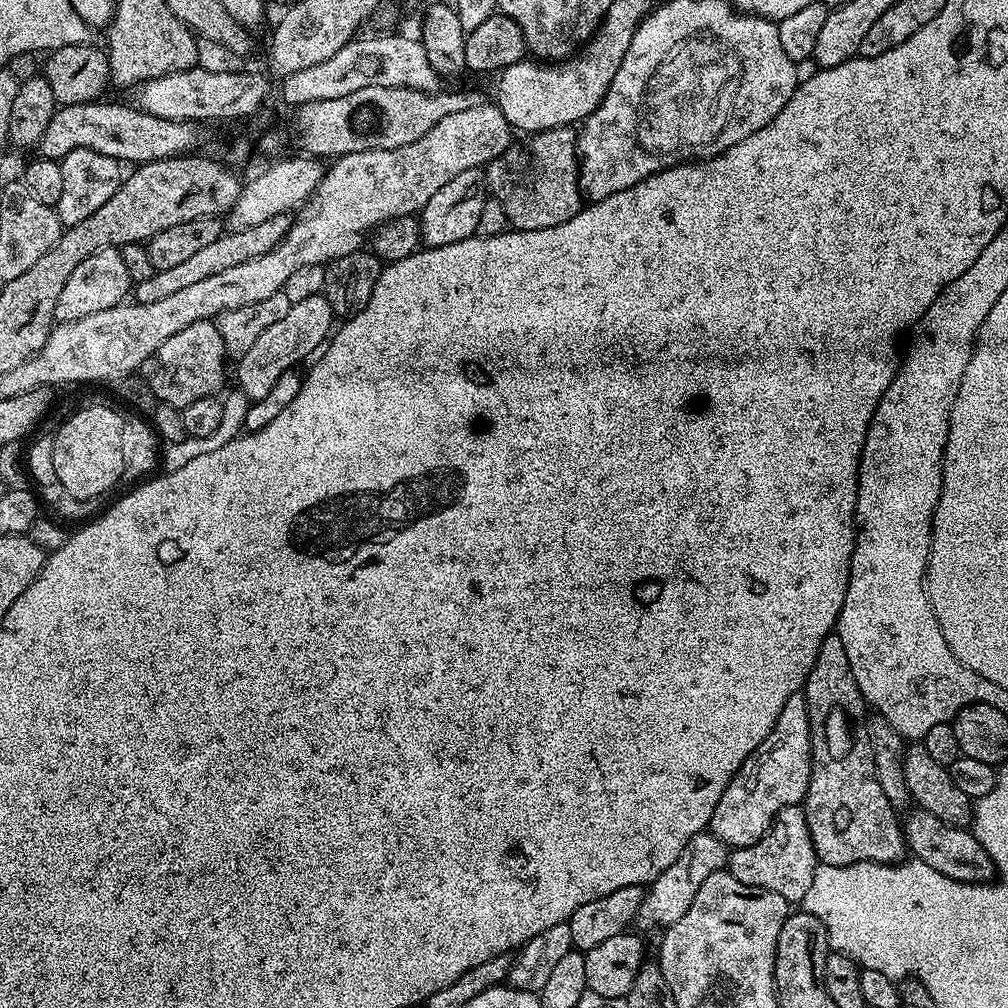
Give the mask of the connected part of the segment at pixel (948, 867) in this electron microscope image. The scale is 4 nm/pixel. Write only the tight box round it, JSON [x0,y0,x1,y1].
[902,810,996,884]

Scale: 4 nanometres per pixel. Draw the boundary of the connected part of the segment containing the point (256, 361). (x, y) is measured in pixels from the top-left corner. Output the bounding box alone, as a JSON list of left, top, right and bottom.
[235,294,334,401]

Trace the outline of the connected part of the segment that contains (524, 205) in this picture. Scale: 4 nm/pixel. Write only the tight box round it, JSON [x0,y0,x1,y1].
[486,127,582,230]

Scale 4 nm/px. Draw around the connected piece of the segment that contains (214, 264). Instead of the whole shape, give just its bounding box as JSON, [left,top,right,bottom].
[135,212,293,304]

